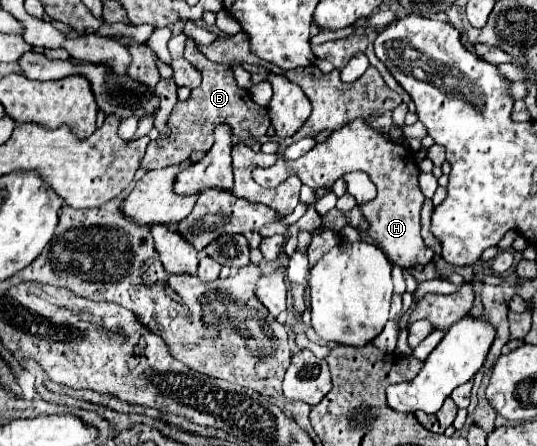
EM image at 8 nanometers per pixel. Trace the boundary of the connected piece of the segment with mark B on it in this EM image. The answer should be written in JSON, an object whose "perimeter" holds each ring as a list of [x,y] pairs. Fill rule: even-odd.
{"perimeter":[[[192,39],[186,41],[184,59],[188,59],[196,69],[202,69],[202,85],[192,91],[188,101],[176,103],[176,107],[170,115],[170,121],[168,121],[170,139],[156,139],[148,145],[146,155],[140,163],[140,167],[144,167],[144,169],[178,165],[178,163],[190,159],[190,155],[194,151],[206,153],[214,145],[214,129],[222,123],[228,125],[232,135],[236,135],[242,143],[258,141],[270,127],[270,117],[268,117],[266,107],[256,105],[252,101],[250,93],[238,87],[232,69],[206,61],[206,57],[202,57],[202,53],[198,53],[198,49],[194,47]]]}

